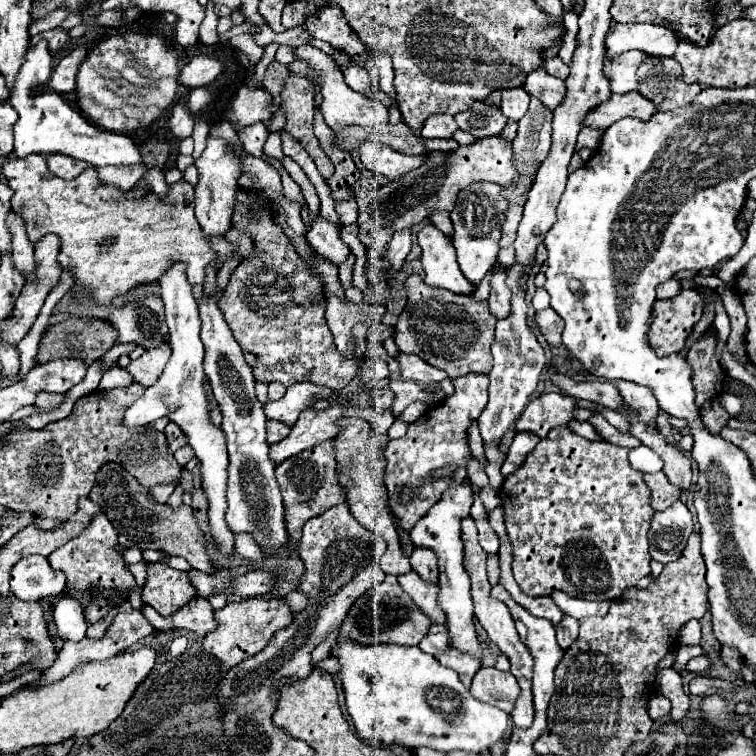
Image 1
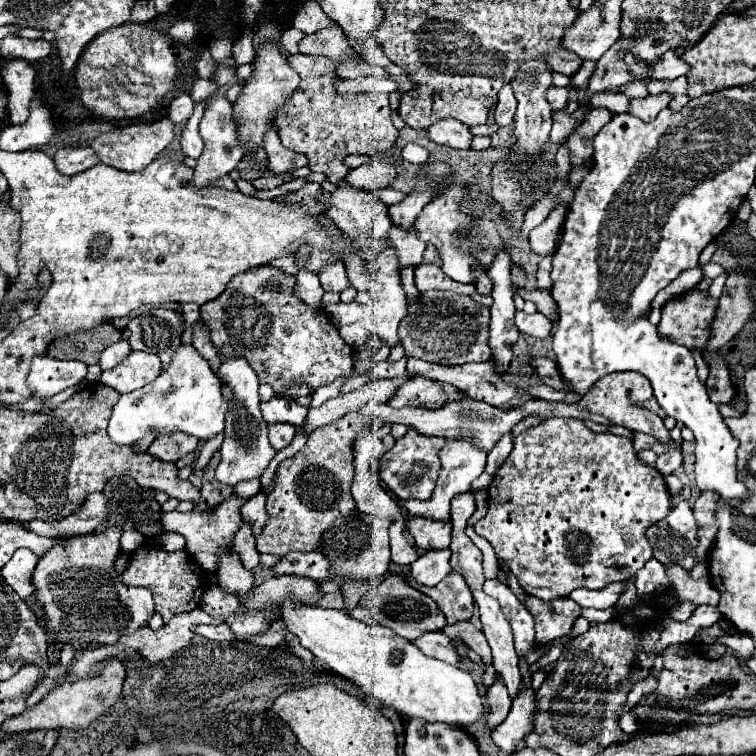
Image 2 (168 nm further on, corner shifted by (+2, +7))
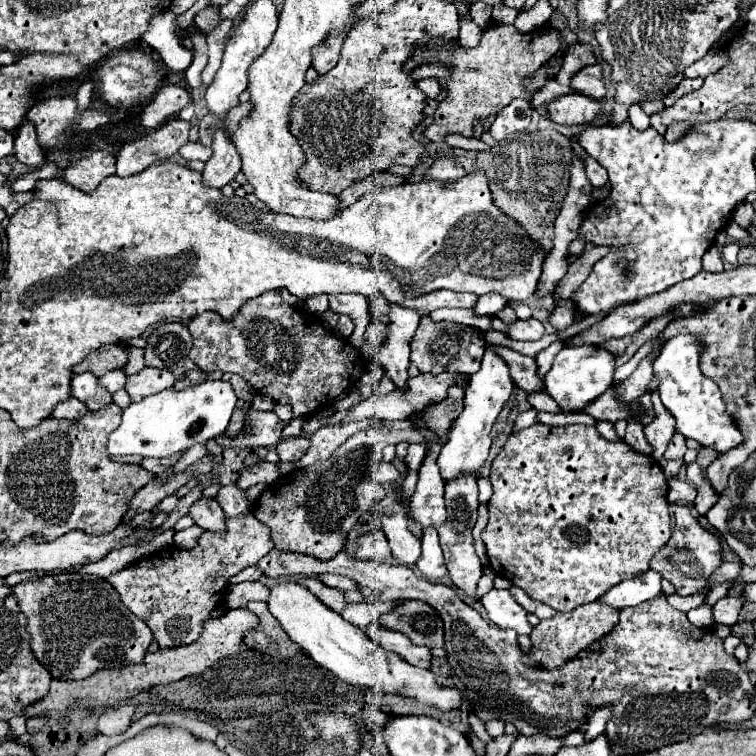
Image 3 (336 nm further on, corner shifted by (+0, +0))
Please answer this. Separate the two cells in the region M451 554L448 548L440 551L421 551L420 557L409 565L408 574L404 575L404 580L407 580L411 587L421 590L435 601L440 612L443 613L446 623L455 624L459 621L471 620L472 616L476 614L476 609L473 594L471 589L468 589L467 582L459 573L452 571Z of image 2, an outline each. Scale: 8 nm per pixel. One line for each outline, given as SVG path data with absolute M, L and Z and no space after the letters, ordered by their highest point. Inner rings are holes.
M448 548L440 551L421 551L420 557L409 565L407 575L416 584L425 585L427 588L434 587L451 573L451 554Z
M451 570L451 573L447 574L443 581L430 588L416 584L407 574L404 575L404 580L407 580L411 587L421 590L435 601L440 612L443 613L446 623L455 624L459 621L471 620L472 616L476 614L471 589L468 589L467 582L456 571Z

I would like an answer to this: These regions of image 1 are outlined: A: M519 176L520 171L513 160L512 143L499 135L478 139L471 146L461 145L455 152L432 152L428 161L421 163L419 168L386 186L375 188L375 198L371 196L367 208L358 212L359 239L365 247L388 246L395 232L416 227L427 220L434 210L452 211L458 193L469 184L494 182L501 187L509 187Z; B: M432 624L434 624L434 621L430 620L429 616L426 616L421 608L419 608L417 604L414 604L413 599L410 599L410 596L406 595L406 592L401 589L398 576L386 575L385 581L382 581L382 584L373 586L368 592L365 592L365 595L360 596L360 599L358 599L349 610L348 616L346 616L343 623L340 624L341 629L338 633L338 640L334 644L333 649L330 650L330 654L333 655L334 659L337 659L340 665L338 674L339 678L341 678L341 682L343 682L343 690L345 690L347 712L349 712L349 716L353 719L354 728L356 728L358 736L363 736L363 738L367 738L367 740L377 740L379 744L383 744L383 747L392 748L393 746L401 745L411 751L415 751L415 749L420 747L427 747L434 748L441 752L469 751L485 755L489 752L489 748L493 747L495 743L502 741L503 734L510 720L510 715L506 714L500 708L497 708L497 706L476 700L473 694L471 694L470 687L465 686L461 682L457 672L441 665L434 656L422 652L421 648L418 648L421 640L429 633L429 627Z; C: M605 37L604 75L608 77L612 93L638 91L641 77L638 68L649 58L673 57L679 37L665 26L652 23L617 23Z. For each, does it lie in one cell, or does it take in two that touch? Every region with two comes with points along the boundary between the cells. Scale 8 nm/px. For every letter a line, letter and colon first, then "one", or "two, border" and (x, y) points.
A: one
B: two, border (338, 640), (340, 638), (351, 638), (363, 644), (392, 642), (417, 646)
C: two, border (651, 56), (645, 51), (630, 49), (612, 59), (606, 59)

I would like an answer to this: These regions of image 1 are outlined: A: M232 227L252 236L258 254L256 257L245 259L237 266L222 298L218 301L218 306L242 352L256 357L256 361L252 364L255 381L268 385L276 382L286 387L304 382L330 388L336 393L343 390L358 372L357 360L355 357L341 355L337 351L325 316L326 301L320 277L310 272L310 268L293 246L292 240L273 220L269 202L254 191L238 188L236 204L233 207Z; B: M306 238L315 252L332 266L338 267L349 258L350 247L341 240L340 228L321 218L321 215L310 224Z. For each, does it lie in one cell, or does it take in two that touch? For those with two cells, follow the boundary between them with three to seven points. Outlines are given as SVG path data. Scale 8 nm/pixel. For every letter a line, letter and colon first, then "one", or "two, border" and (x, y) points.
A: one
B: one

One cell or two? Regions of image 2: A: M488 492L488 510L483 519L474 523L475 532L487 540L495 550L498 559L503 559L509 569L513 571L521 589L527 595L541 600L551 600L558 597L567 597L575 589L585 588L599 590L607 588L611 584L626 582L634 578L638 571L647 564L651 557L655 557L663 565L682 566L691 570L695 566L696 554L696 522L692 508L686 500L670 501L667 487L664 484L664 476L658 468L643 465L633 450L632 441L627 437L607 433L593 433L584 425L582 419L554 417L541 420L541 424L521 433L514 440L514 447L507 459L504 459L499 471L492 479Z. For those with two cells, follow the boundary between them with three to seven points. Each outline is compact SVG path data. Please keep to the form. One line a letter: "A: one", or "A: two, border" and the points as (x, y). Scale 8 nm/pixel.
A: two, border (673, 503), (668, 512), (645, 532), (646, 539), (652, 550), (652, 556)

